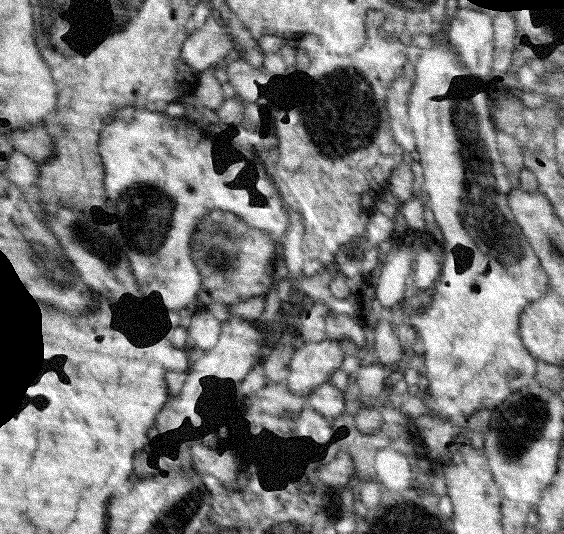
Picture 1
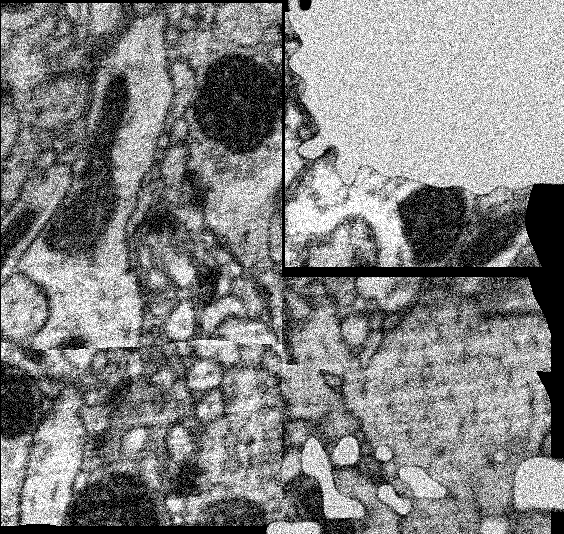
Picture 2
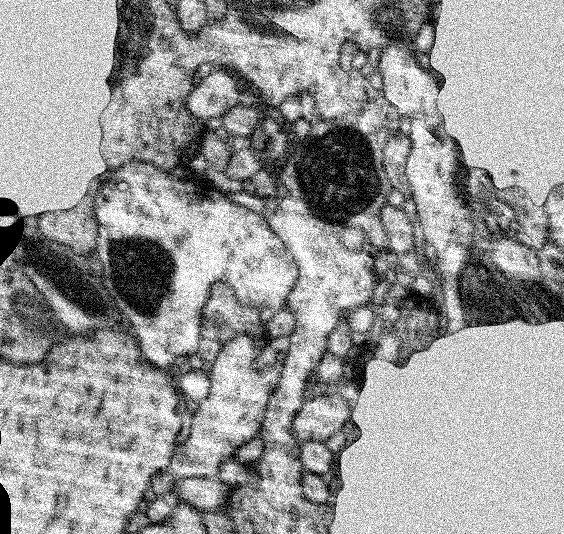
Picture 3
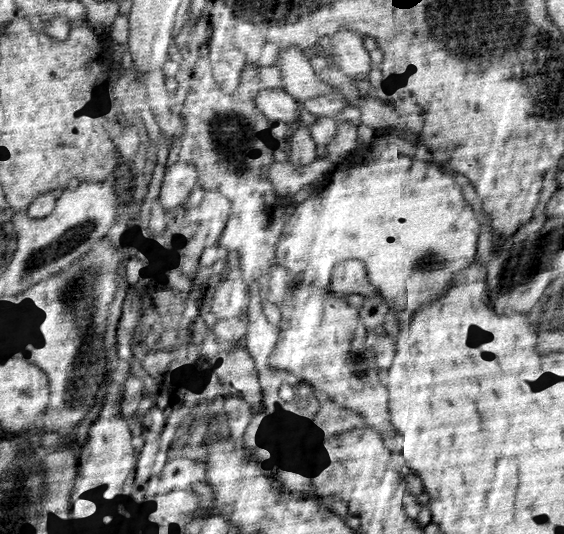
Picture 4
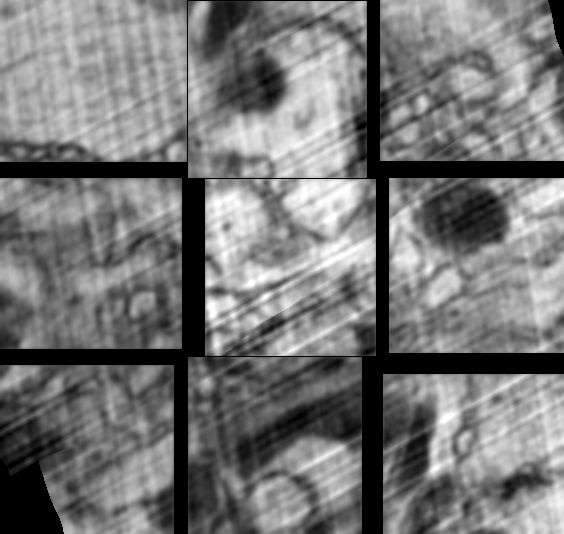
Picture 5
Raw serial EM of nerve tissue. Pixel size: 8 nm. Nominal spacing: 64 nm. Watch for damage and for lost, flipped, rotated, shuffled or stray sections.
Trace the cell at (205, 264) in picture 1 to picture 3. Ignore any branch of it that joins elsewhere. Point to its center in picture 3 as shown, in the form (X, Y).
(226, 318)

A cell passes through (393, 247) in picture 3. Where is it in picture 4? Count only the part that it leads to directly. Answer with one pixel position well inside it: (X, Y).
(178, 180)

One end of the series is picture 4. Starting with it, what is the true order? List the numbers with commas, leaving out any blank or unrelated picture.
4, 5, 3, 2, 1

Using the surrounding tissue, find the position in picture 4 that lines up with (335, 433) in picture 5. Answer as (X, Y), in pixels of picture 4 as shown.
(67, 311)

